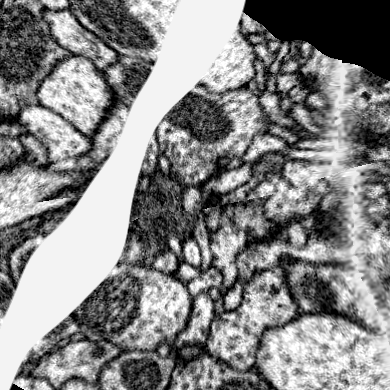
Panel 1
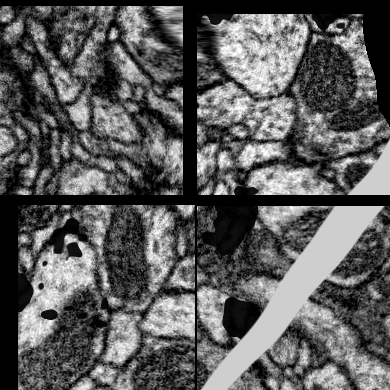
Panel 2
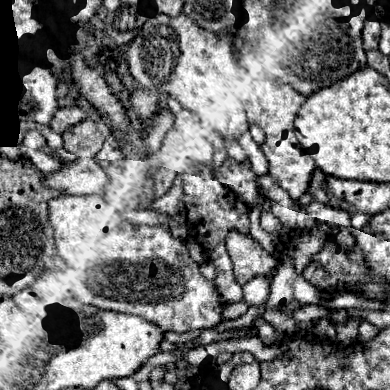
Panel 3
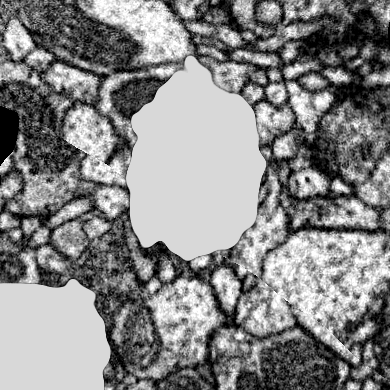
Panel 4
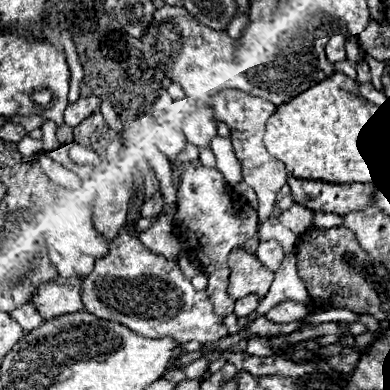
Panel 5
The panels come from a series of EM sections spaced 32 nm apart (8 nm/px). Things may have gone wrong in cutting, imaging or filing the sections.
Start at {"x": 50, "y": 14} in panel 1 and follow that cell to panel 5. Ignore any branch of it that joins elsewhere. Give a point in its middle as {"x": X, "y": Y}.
{"x": 65, "y": 296}

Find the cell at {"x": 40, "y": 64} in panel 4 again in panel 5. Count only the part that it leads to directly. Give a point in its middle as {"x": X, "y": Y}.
{"x": 26, "y": 317}

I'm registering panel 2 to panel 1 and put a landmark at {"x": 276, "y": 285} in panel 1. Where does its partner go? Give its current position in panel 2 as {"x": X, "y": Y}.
{"x": 209, "y": 103}

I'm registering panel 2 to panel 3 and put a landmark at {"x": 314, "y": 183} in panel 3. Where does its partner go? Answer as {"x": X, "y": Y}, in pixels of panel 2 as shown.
{"x": 172, "y": 70}

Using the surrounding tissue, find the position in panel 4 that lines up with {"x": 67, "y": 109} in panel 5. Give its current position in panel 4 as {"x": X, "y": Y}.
{"x": 42, "y": 259}

